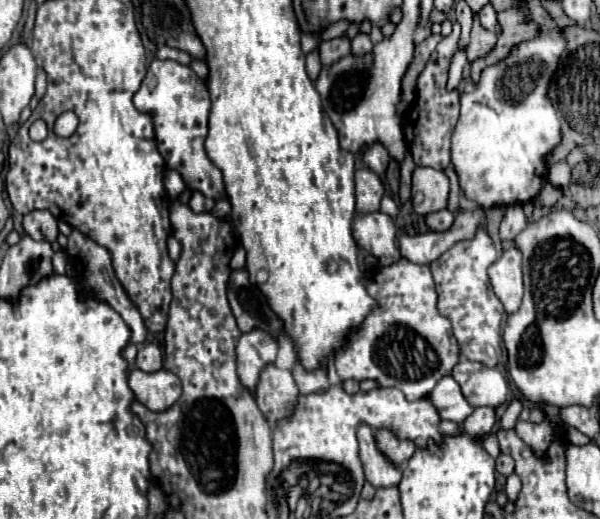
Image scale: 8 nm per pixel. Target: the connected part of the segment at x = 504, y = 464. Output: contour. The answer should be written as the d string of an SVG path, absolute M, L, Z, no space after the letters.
M509 454L497 456L497 472L501 472L503 476L509 476L509 474L513 474L513 468L515 468L515 462Z

